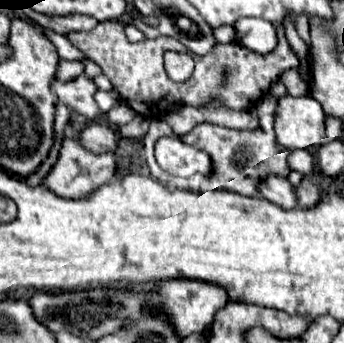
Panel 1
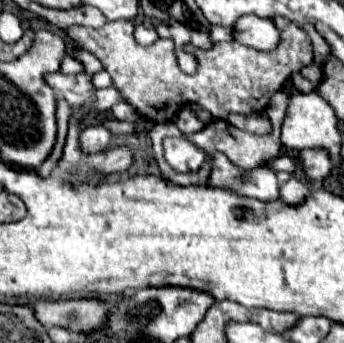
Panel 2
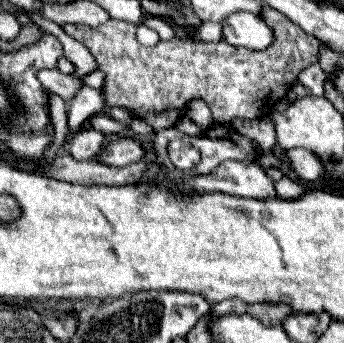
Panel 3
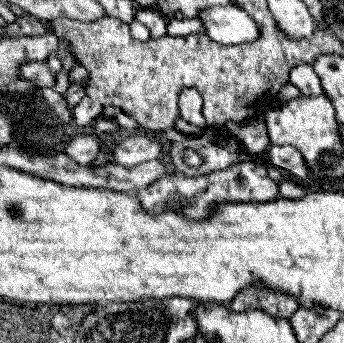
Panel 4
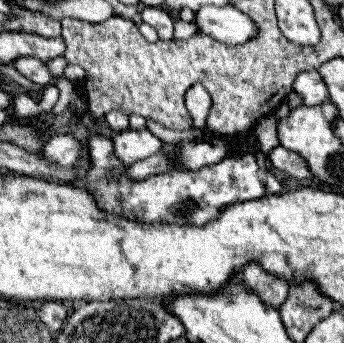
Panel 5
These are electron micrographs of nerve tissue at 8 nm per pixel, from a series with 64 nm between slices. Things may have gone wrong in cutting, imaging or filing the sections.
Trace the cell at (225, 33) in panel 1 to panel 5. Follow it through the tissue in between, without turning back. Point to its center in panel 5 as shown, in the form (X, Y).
(183, 30)

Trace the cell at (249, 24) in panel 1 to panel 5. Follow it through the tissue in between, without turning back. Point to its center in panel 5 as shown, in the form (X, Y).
(229, 25)

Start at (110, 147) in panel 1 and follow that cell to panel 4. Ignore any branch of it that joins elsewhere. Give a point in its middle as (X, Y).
(84, 149)

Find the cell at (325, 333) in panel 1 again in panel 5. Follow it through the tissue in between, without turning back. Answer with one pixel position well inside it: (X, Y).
(305, 308)

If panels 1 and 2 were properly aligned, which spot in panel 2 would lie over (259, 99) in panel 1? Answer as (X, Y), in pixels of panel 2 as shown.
(266, 97)

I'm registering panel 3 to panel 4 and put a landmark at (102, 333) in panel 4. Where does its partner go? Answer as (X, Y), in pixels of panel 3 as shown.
(94, 330)

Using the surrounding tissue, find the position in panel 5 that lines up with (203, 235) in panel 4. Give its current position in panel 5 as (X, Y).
(195, 232)

